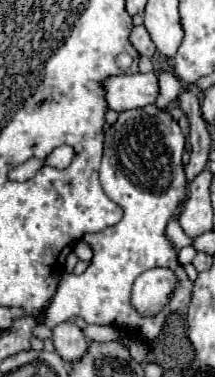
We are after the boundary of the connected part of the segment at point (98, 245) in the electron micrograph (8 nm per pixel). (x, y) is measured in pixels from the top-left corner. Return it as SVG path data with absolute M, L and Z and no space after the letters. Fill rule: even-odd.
M155 104L119 114L117 122L105 132L105 152L99 178L105 194L121 206L123 218L119 224L105 228L103 232L81 236L81 240L91 246L93 260L81 276L61 276L53 302L49 302L49 306L39 314L39 324L55 328L73 316L81 316L87 324L111 324L141 330L137 334L143 340L153 342L161 332L165 316L189 306L193 282L185 276L183 266L177 262L177 250L165 234L169 218L177 216L187 200L187 180L181 164L183 146L185 136L179 124L169 116L169 112L157 110ZM157 266L173 270L173 274L177 274L177 286L161 312L155 316L137 314L131 306L131 286L139 274Z

